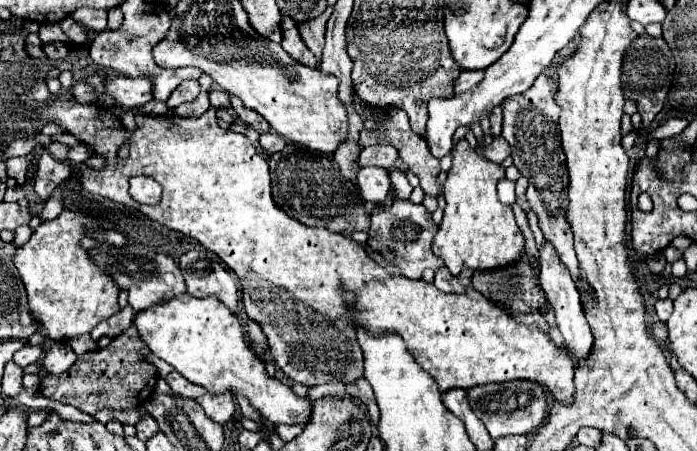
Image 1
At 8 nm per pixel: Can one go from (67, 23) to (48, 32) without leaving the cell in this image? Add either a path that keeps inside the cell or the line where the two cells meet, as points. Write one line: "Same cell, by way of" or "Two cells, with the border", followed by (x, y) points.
Two cells, with the border (60, 23), (64, 34), (70, 38), (70, 42), (74, 42), (78, 47)

